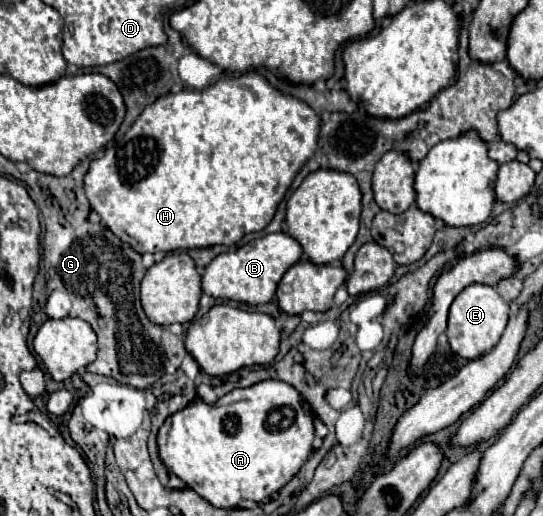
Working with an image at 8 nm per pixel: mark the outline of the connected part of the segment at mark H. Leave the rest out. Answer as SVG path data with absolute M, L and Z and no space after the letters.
M247 72L239 78L231 78L231 80L219 80L211 86L207 86L205 90L181 90L177 94L167 94L157 98L153 104L149 104L139 118L135 120L135 124L127 130L127 134L123 136L123 140L117 144L109 144L103 152L101 158L95 158L85 174L83 180L83 188L87 194L87 200L91 204L91 210L95 210L101 218L101 222L125 244L129 244L135 252L145 254L145 252L173 252L173 250L199 250L199 248L207 248L207 246L233 246L237 244L245 234L249 232L259 232L263 230L279 202L283 200L285 192L289 190L295 174L303 168L303 164L313 156L315 148L317 148L317 136L319 136L319 116L301 100L291 98L281 94L279 90L275 90L273 86L267 84L267 80L257 74L257 72Z

